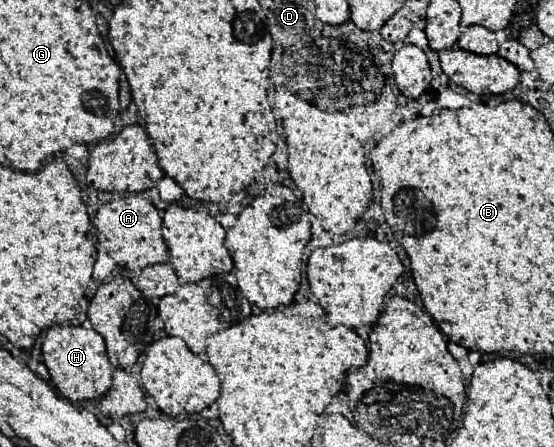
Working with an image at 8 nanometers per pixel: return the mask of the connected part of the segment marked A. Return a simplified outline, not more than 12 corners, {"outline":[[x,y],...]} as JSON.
{"outline":[[124,193],[96,213],[100,247],[142,269],[170,259],[158,209]]}

